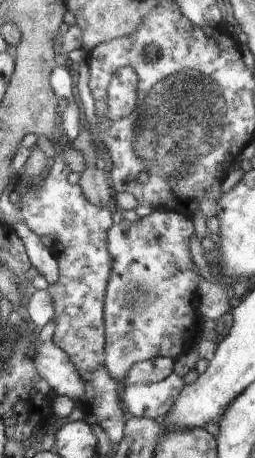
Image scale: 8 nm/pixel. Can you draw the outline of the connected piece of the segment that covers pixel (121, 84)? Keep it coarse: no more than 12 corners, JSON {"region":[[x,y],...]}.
{"region":[[122,68],[111,83],[108,115],[119,122],[139,102],[137,73]]}

